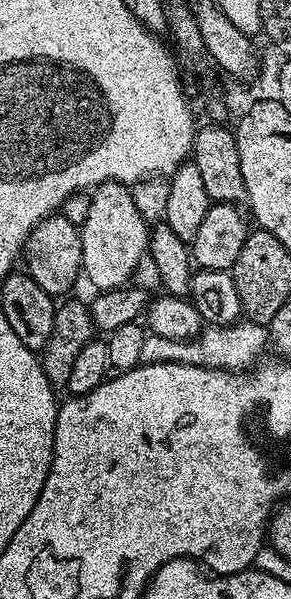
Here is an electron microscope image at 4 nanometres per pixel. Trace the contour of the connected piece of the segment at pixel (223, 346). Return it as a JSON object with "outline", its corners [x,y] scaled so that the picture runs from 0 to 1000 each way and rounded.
{"outline":[[[825,531],[804,541],[701,546],[680,561],[643,568],[574,566],[512,558],[495,576],[485,578],[485,604],[498,608],[608,604],[612,608],[684,608],[698,614],[849,618],[907,593],[904,579],[914,583],[921,574],[924,554],[907,543]]]}

